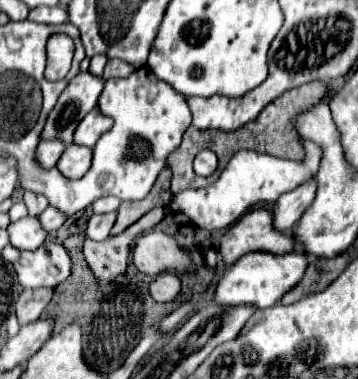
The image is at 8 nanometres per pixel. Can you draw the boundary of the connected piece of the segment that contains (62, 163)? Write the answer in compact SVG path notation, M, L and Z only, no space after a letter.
M69 145L65 153L61 155L57 169L67 177L67 179L79 179L83 177L89 167L91 167L91 157L93 151L89 147L79 147L79 145Z

